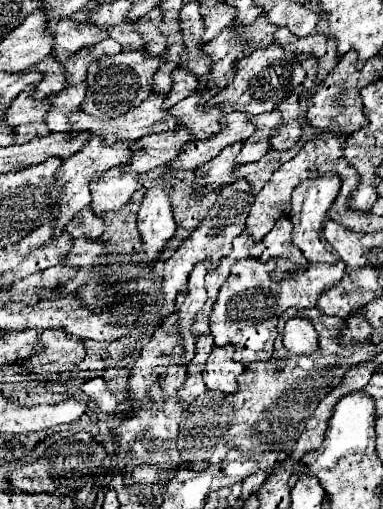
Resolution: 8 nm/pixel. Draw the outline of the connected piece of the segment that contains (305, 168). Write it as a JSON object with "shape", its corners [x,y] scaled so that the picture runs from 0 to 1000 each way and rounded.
{"shape":[[[841,261],[841,265],[830,265],[825,273],[804,277],[804,281],[789,289],[789,297],[783,297],[768,312],[747,316],[742,324],[731,324],[731,332],[705,348],[705,356],[689,363],[689,371],[668,383],[663,403],[658,403],[658,411],[653,411],[653,422],[648,422],[648,430],[642,430],[642,458],[648,458],[663,473],[684,473],[684,466],[715,446],[715,438],[721,438],[731,426],[752,426],[752,418],[757,418],[757,383],[762,383],[762,375],[768,375],[768,367],[773,367],[778,360],[789,360],[794,352],[809,352],[809,348],[830,348],[825,328],[841,324],[846,316],[877,316],[877,312],[893,308],[893,289],[888,289],[893,277],[898,277],[898,269],[888,273],[883,265]]]}

